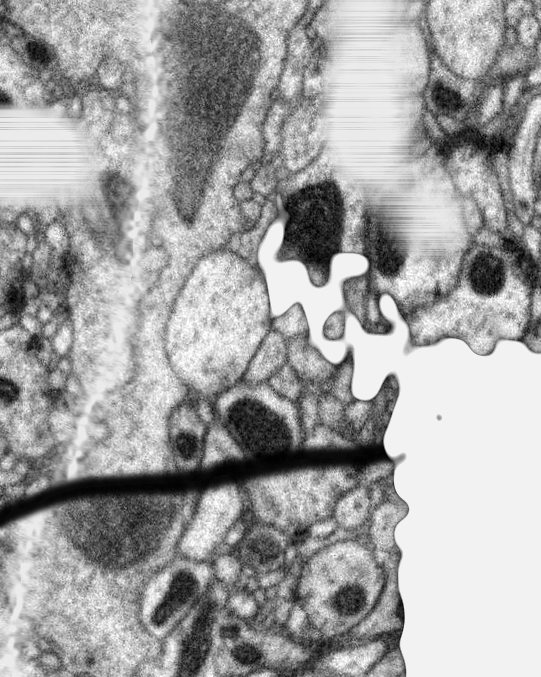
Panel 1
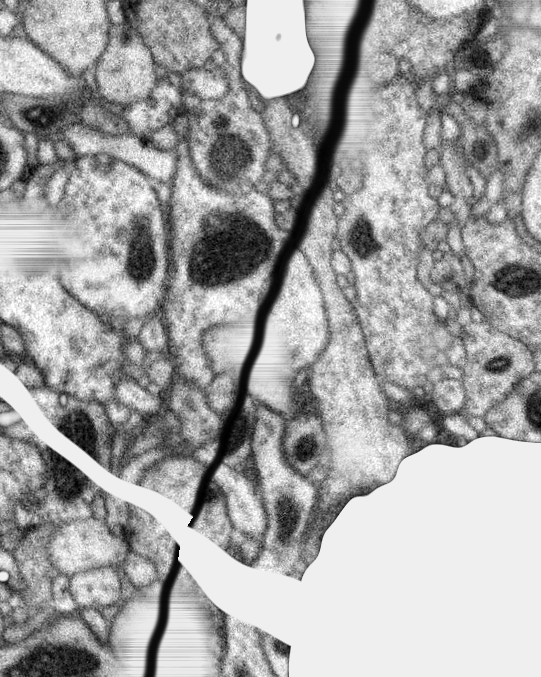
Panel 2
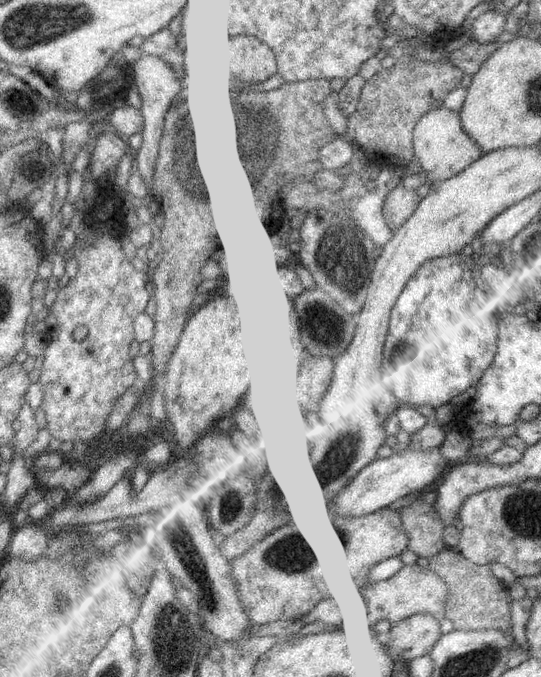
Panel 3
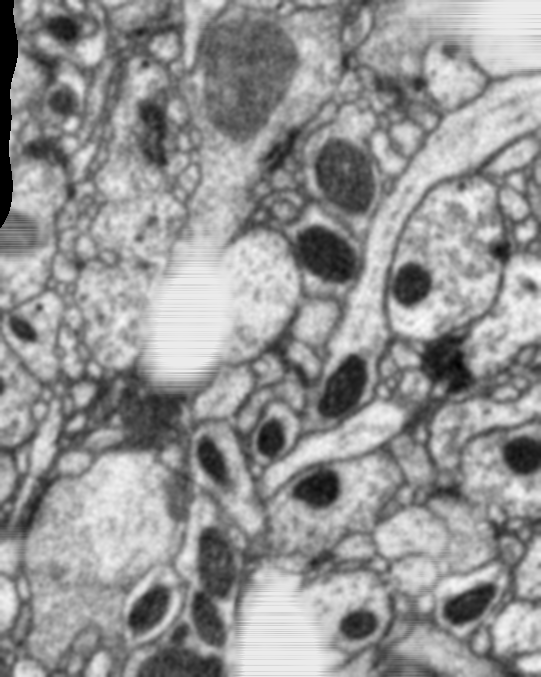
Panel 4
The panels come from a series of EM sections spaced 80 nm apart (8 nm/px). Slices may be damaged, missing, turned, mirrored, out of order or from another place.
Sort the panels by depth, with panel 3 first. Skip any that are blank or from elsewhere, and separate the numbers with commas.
3, 4, 2, 1

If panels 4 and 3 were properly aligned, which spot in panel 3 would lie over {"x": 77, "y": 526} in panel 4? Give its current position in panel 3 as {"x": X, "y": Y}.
{"x": 33, "y": 602}

